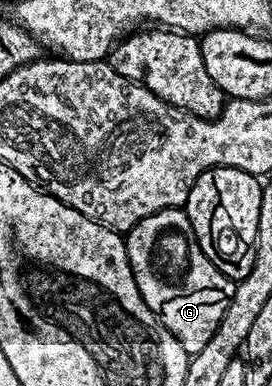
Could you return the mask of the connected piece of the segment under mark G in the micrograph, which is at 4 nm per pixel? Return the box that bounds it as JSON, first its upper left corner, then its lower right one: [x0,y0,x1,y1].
[124,208,235,353]

